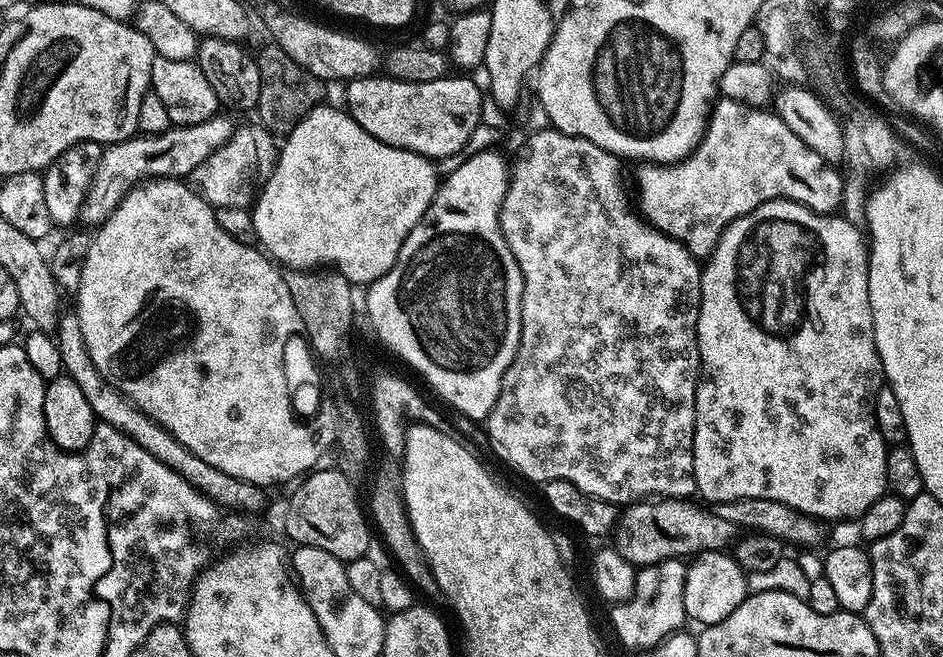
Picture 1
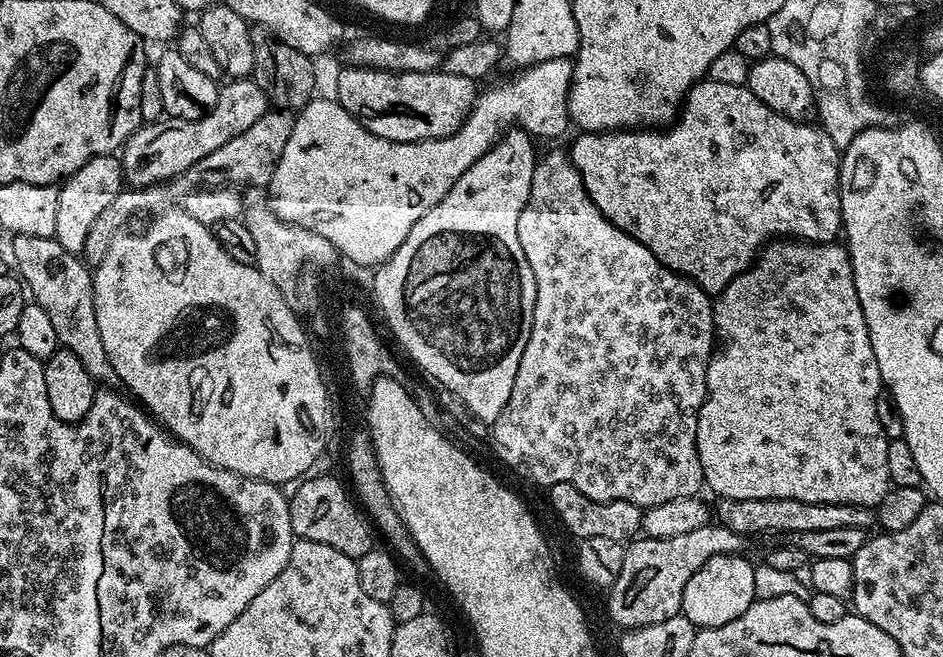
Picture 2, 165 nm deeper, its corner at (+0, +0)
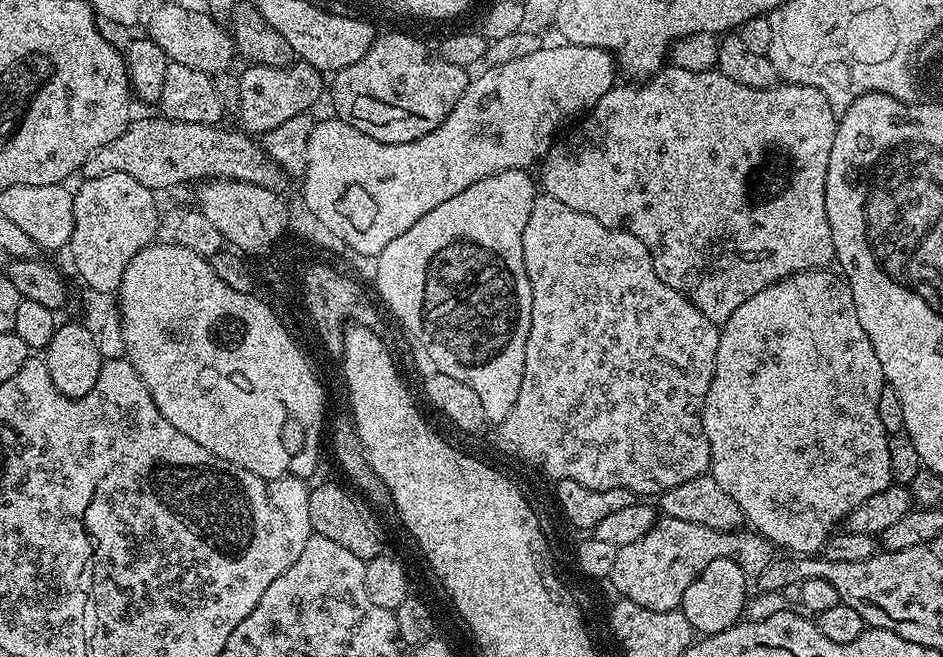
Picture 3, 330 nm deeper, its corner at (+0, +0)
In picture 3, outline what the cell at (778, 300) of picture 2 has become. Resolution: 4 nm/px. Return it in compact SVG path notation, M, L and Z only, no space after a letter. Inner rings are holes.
M811 268L809 272L782 278L766 286L766 290L758 290L754 298L746 298L746 302L742 302L742 306L738 306L738 310L734 310L720 328L714 378L704 399L704 433L712 451L711 476L722 490L726 490L726 494L730 494L730 498L734 498L734 502L738 502L747 523L755 531L777 549L784 548L780 550L801 556L819 553L854 506L862 506L866 498L878 494L878 490L886 490L893 483L888 445L890 433L882 426L882 418L878 418L878 394L882 394L886 386L882 362L878 362L878 354L874 354L874 346L866 330L862 330L862 322L858 322L858 310L854 310L854 294L848 281L843 275L833 272L828 268Z

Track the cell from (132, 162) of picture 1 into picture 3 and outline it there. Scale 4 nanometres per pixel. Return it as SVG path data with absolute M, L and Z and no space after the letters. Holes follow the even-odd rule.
M294 62L288 68L275 68L274 66L262 66L253 64L245 67L245 72L239 73L240 77L240 110L238 119L239 127L253 138L263 137L264 133L274 130L274 126L282 126L290 118L298 118L303 112L311 113L312 107L320 100L320 95L325 95L325 77L314 66L303 62Z

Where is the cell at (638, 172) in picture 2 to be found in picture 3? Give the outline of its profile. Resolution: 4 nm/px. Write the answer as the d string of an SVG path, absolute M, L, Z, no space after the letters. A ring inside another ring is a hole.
M671 66L659 69L647 77L646 82L637 84L640 84L637 88L631 88L628 84L617 83L587 109L583 117L585 120L569 136L561 135L548 149L538 168L538 180L547 195L558 198L558 202L566 202L570 210L598 218L602 226L634 234L634 238L646 246L654 262L654 274L658 274L666 286L674 286L674 290L694 302L694 306L698 306L698 310L702 310L702 314L718 326L723 325L730 314L746 302L746 298L754 298L758 290L766 290L766 286L782 278L809 272L811 268L828 268L835 261L834 238L826 218L826 174L830 166L830 146L834 146L838 112L830 106L822 90L787 82L777 82L773 88L751 88L733 82L719 70L695 72Z

